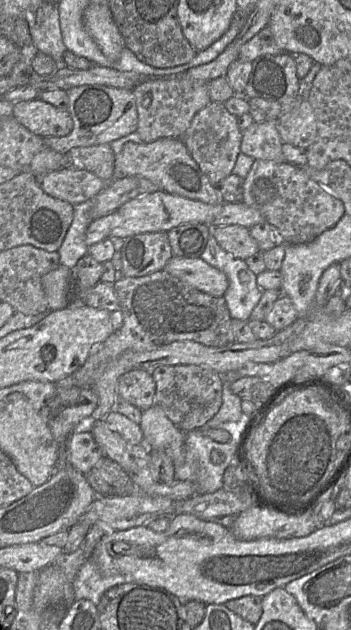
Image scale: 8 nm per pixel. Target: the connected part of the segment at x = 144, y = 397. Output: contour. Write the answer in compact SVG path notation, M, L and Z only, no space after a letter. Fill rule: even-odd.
M132 370L119 378L117 393L118 399L144 411L155 404L156 384L150 371Z

